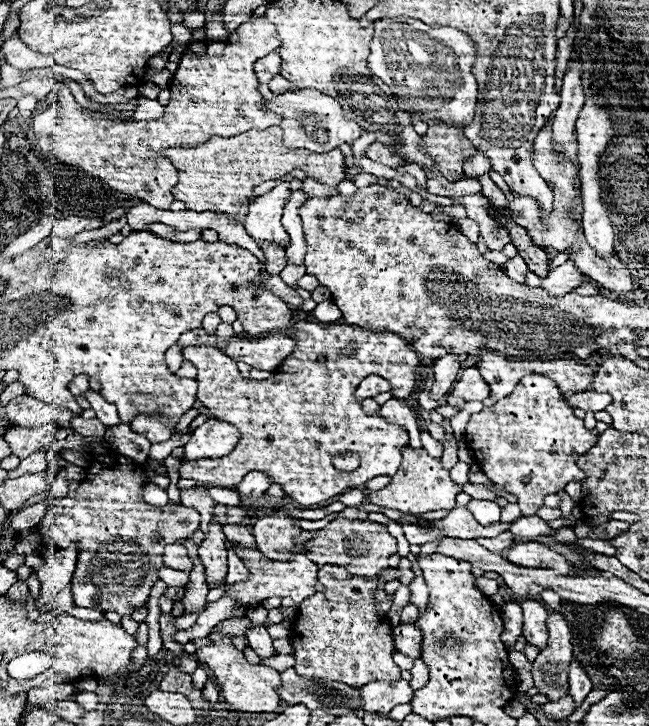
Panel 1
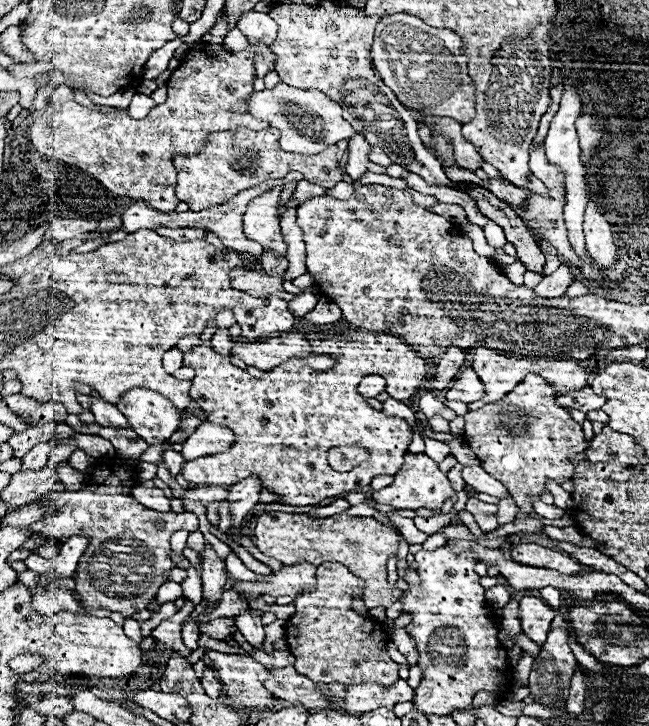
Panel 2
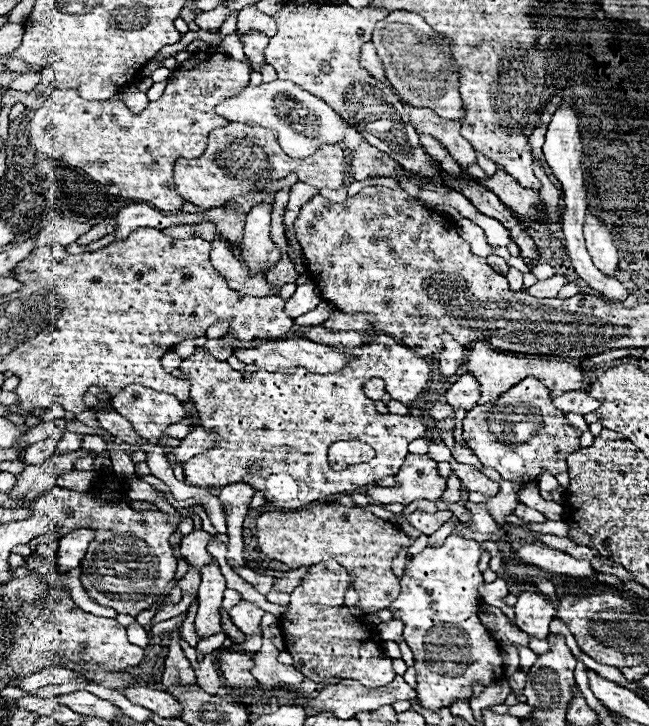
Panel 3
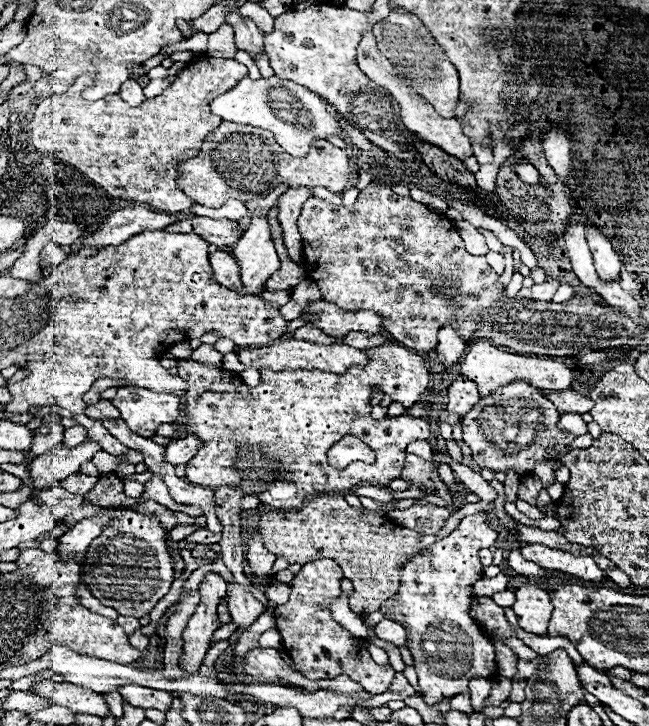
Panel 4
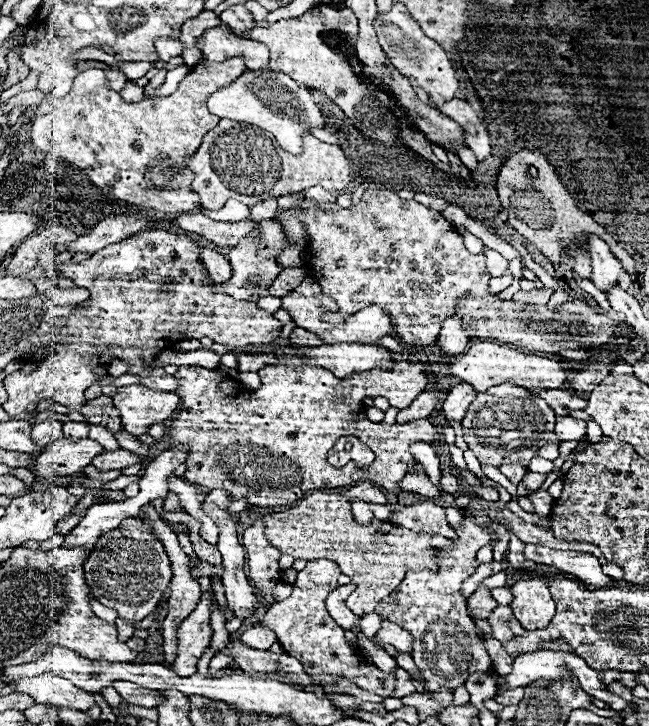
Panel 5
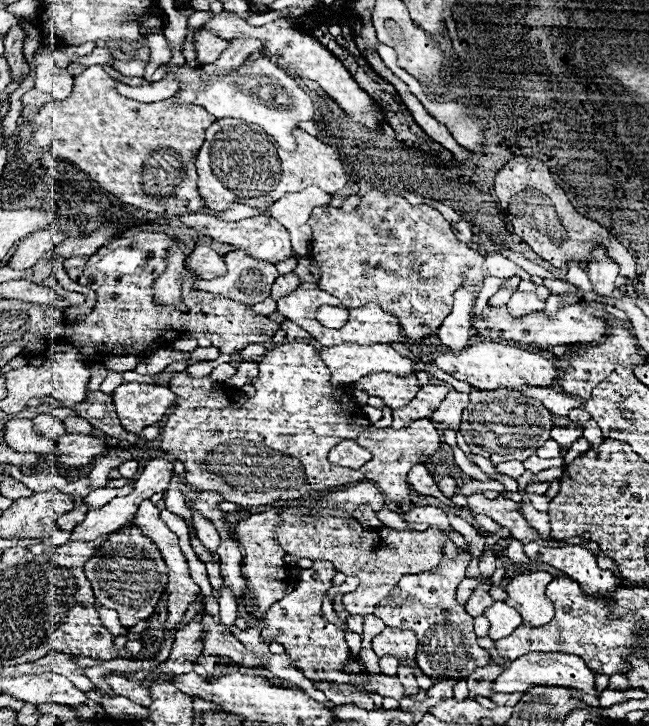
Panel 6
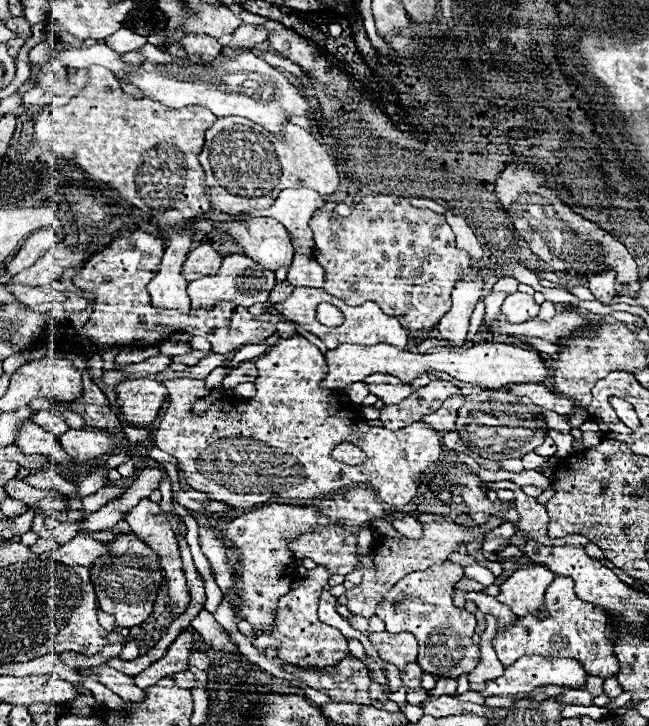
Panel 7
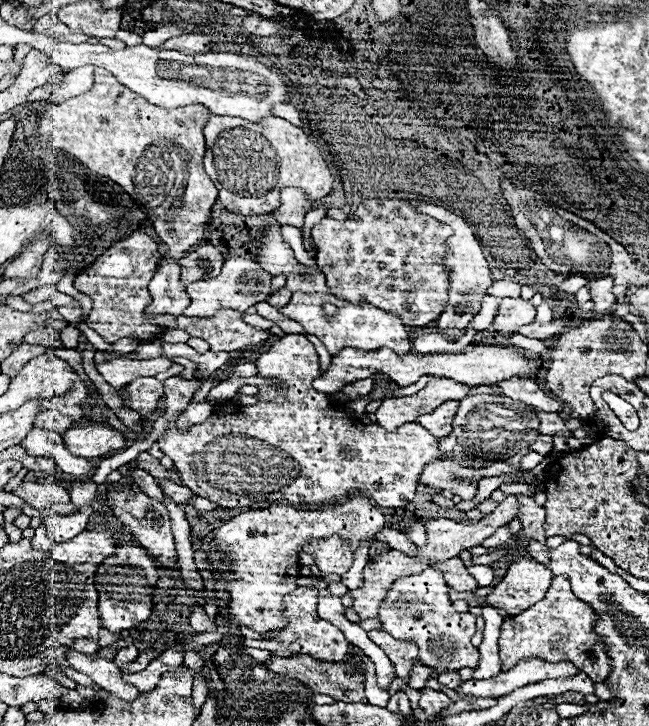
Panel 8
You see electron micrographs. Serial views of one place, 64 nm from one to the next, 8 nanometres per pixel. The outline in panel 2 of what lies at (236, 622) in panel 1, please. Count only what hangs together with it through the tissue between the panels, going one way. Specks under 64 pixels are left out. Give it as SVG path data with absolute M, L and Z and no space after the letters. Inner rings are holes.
M220 618L220 620L212 620L208 624L200 624L200 630L202 630L202 634L208 634L216 640L224 640L236 632L236 618L228 618L228 620Z

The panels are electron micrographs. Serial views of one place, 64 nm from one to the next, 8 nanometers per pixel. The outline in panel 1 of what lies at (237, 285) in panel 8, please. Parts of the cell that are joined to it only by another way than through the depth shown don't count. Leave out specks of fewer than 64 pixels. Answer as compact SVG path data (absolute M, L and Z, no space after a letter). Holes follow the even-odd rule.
M280 182L274 190L258 196L250 204L250 214L246 216L246 232L254 240L262 242L286 242L288 232L282 226L282 210L290 200L290 182Z

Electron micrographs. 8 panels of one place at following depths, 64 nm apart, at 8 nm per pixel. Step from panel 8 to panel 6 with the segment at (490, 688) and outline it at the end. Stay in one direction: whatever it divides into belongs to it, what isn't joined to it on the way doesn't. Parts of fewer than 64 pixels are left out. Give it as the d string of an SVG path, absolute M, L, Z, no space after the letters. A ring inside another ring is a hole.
M530 652L524 654L520 658L516 658L508 670L504 670L496 682L492 684L494 692L526 692L532 686L572 686L578 690L584 690L588 694L600 696L600 692L594 686L594 676L596 672L592 672L586 662L574 654L564 654L564 652Z

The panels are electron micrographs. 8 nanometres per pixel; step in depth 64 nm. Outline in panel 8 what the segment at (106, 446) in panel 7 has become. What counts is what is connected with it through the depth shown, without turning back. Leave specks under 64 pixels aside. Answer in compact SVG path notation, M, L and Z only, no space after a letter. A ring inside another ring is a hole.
M90 424L84 428L70 428L62 434L66 448L80 458L102 458L126 446L120 430L108 424Z

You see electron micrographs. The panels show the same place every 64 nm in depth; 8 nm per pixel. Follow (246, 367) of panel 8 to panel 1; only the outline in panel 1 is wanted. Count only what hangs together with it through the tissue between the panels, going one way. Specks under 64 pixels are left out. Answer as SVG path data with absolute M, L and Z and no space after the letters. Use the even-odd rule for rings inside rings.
M270 334L258 340L246 340L232 336L226 342L224 354L234 362L246 362L258 370L276 370L284 358L294 350L296 340L286 334Z

